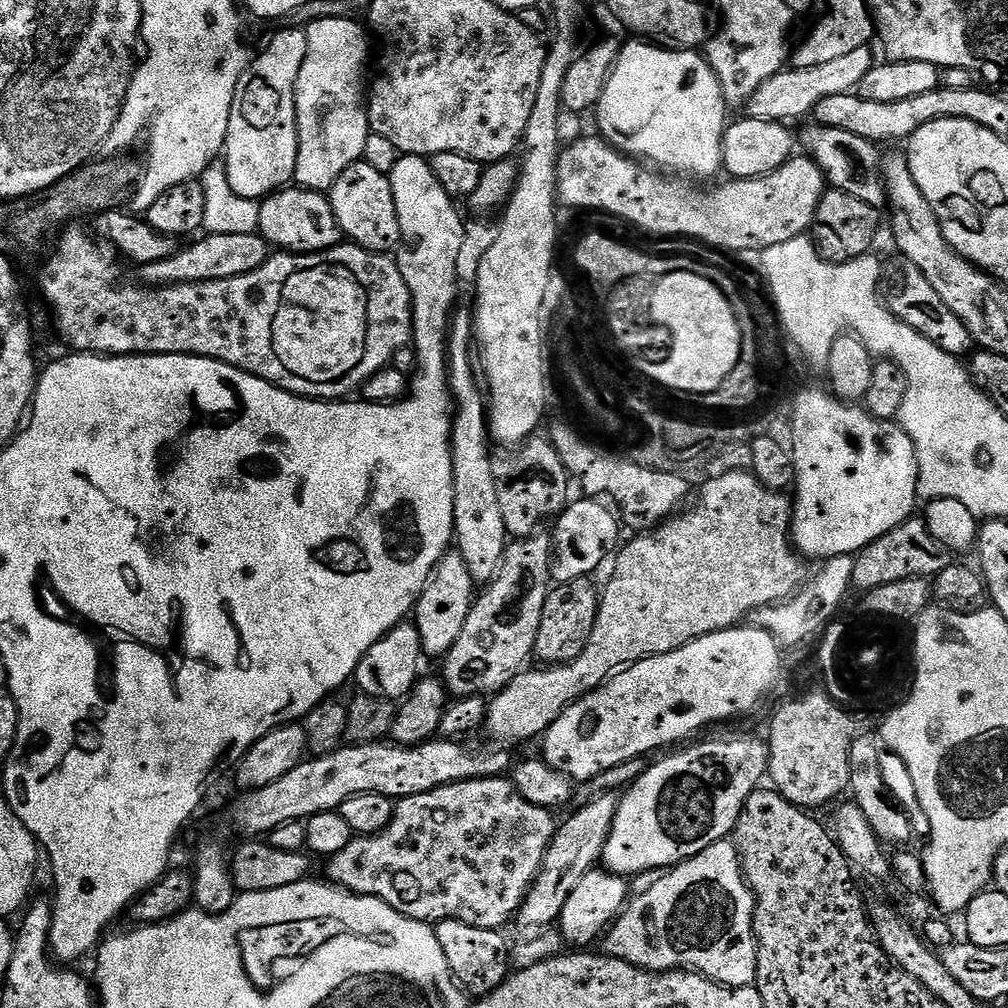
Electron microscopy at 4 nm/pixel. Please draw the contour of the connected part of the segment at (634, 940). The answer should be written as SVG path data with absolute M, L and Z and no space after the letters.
M725 838L718 843L712 844L706 850L702 850L694 858L684 860L674 868L668 869L666 878L655 883L646 894L635 897L625 907L624 911L616 917L614 923L609 927L606 935L603 937L603 951L607 955L630 962L635 968L644 968L647 972L670 972L673 970L687 970L689 972L699 972L708 980L713 980L719 984L724 984L728 988L750 988L756 982L756 935L752 929L752 919L756 909L756 897L753 896L751 888L748 887L747 880L744 879L744 873L740 866L740 857L736 851L735 843L731 839Z

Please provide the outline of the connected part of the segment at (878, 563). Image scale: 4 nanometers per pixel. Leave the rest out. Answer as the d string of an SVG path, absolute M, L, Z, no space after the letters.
M913 518L902 522L894 530L882 534L874 542L870 542L858 553L855 553L852 588L867 594L878 586L886 586L890 582L902 582L910 578L935 578L946 566L954 563L954 553L947 548L928 529L923 519Z

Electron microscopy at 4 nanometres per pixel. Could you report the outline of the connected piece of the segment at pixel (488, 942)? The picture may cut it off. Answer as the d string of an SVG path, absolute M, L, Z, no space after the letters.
M442 920L435 925L438 946L446 954L448 969L456 977L461 988L473 997L489 996L510 975L510 944L503 931L482 926L470 926L461 920Z

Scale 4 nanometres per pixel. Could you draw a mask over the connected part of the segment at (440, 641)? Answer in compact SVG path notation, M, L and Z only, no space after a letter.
M460 551L445 552L444 557L437 562L414 609L414 623L422 638L425 657L443 658L448 655L454 642L458 642L458 634L462 634L462 626L466 626L466 614L470 614L472 609L472 588L474 589L474 581Z

